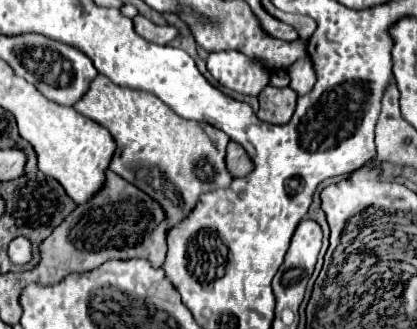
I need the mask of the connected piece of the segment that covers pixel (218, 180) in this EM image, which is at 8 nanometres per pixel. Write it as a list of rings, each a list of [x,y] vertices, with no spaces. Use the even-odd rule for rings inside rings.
[[[98,75],[74,109],[112,133],[118,149],[110,169],[132,185],[138,185],[138,189],[154,197],[154,201],[166,209],[168,231],[172,231],[182,219],[186,219],[186,215],[194,211],[194,205],[202,193],[228,187],[234,181],[224,163],[226,145],[230,141],[226,133],[208,123],[182,119],[152,93],[124,89],[114,85],[108,77]],[[156,169],[164,173],[166,181],[174,187],[162,187],[162,181],[156,181]]]

